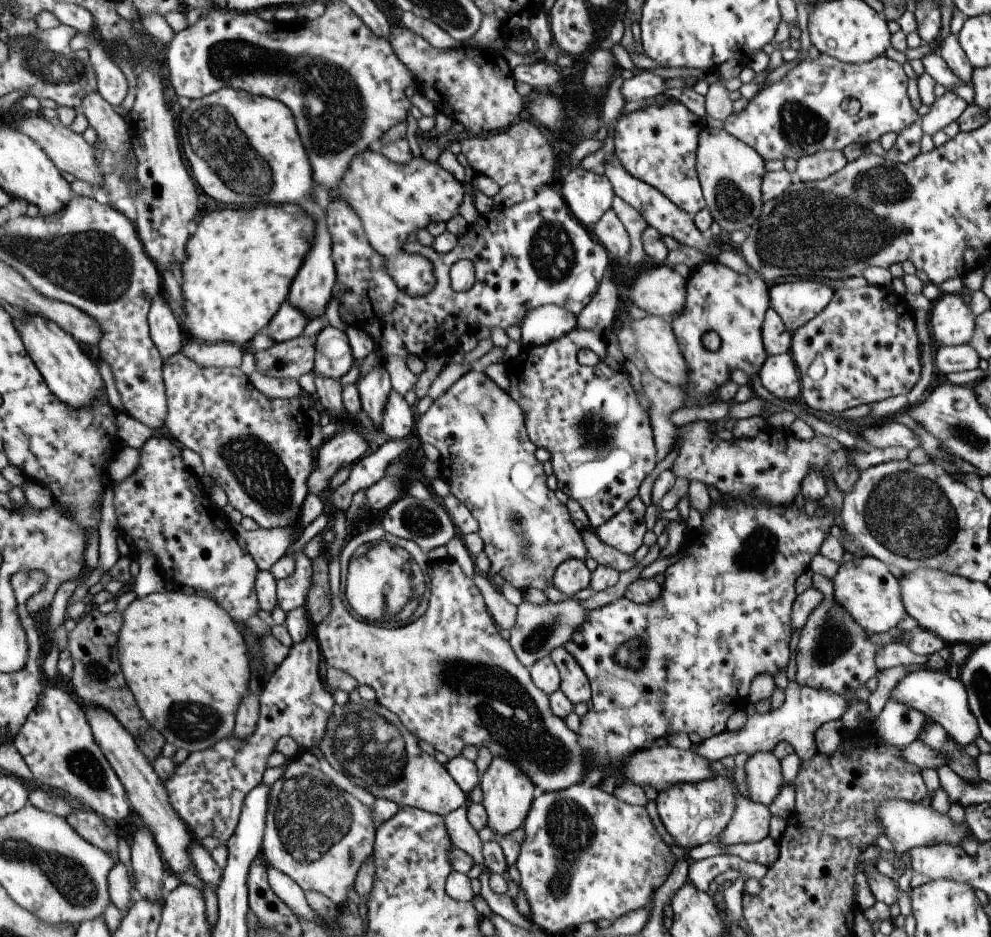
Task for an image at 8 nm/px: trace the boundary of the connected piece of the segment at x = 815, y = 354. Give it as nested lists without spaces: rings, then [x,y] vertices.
[[[865,286],[833,291],[829,303],[791,334],[790,353],[800,383],[801,400],[817,412],[838,414],[859,405],[869,405],[896,395],[906,395],[920,378],[919,340],[913,309],[890,286]]]

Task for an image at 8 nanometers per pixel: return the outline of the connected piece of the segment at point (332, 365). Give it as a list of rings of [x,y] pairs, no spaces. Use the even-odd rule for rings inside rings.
[[[327,326],[314,337],[312,374],[321,378],[340,379],[349,370],[353,357],[345,332]]]

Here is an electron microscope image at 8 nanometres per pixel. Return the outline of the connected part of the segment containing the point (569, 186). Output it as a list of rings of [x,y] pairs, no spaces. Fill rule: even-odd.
[[[581,167],[563,172],[561,197],[569,213],[583,226],[594,226],[611,208],[614,193],[607,178]]]

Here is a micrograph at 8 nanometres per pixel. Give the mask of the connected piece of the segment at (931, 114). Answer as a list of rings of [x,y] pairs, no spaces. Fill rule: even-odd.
[[[945,91],[938,98],[935,97],[929,112],[919,120],[922,134],[931,137],[938,130],[945,128],[949,122],[956,120],[965,108],[965,100],[952,91]]]

